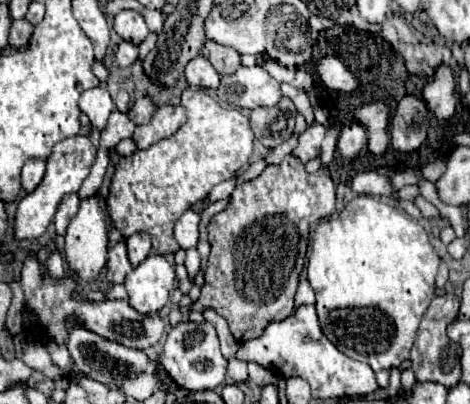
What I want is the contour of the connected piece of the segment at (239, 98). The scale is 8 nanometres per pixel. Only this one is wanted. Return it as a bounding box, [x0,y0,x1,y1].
[217,66,283,108]

